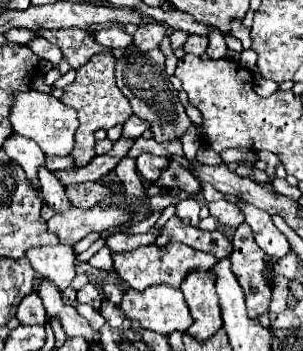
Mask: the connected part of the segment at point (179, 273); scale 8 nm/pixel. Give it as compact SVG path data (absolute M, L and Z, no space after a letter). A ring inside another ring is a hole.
M168 242L162 248L140 246L140 248L130 250L130 252L112 254L112 260L114 260L114 270L118 272L118 276L130 288L134 288L138 292L142 292L142 290L146 290L148 286L154 286L154 284L168 284L168 286L178 288L192 268L208 270L218 261L213 255L194 250L194 248L190 248L182 242Z

